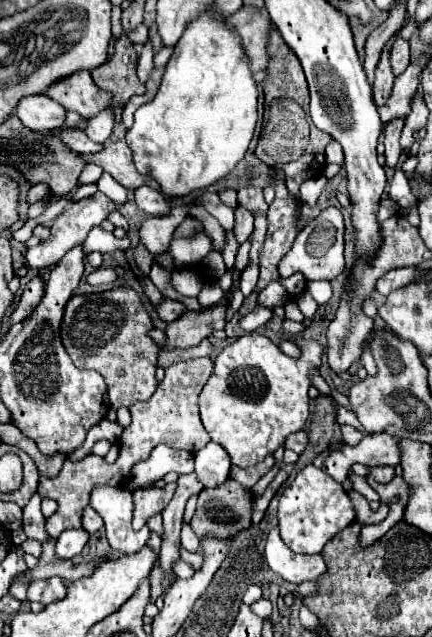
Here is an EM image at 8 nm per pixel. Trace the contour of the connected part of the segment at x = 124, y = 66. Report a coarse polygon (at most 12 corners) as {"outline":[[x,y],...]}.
{"outline":[[123,33],[115,55],[91,71],[95,85],[113,95],[109,113],[143,95],[137,53]]}

